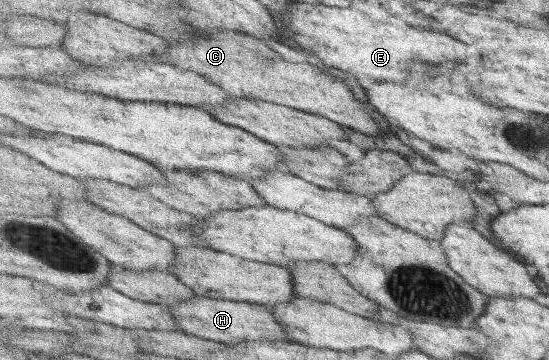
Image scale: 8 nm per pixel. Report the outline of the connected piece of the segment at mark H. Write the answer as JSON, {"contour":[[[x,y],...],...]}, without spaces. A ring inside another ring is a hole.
{"contour":[[[196,296],[189,301],[182,301],[181,305],[177,305],[175,309],[172,309],[171,305],[171,310],[175,311],[179,325],[185,331],[189,331],[191,335],[203,337],[203,339],[239,341],[239,343],[244,341],[248,344],[259,341],[264,343],[290,341],[284,325],[278,322],[271,307],[263,304]],[[189,313],[191,313],[191,321],[189,321]]]}

